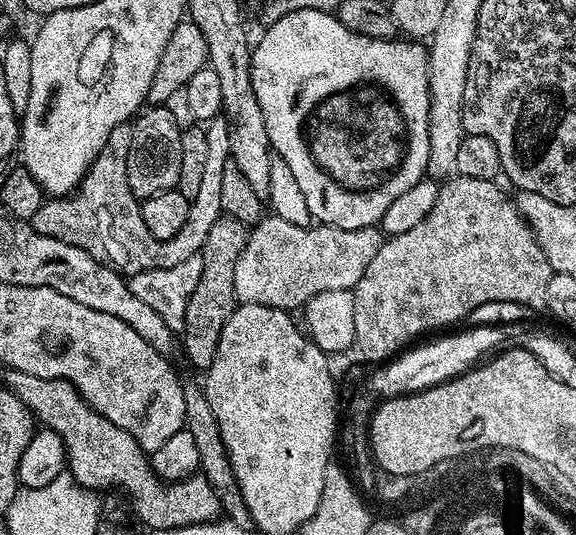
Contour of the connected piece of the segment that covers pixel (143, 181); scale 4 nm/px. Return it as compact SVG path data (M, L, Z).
M148 106L135 117L130 142L130 154L126 158L126 178L130 182L130 190L137 200L143 202L154 194L173 191L180 183L182 174L182 124L174 118L167 106Z

